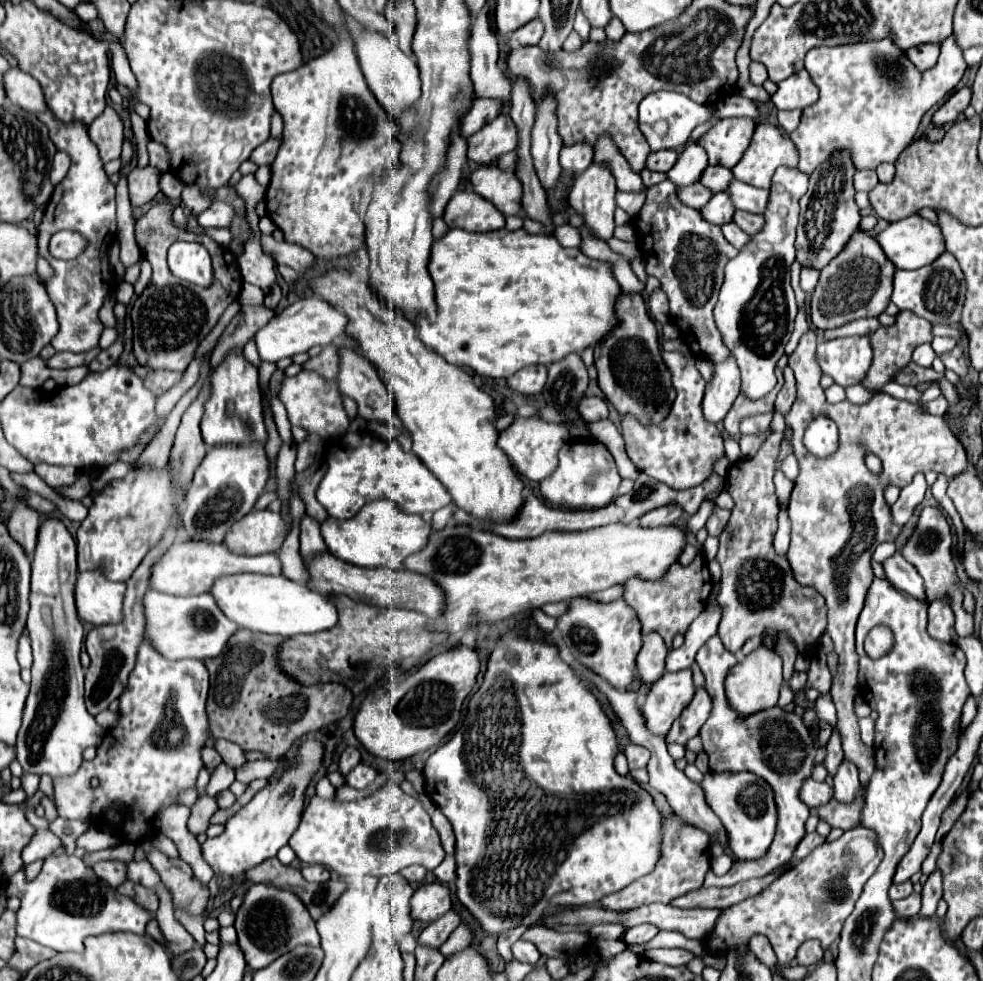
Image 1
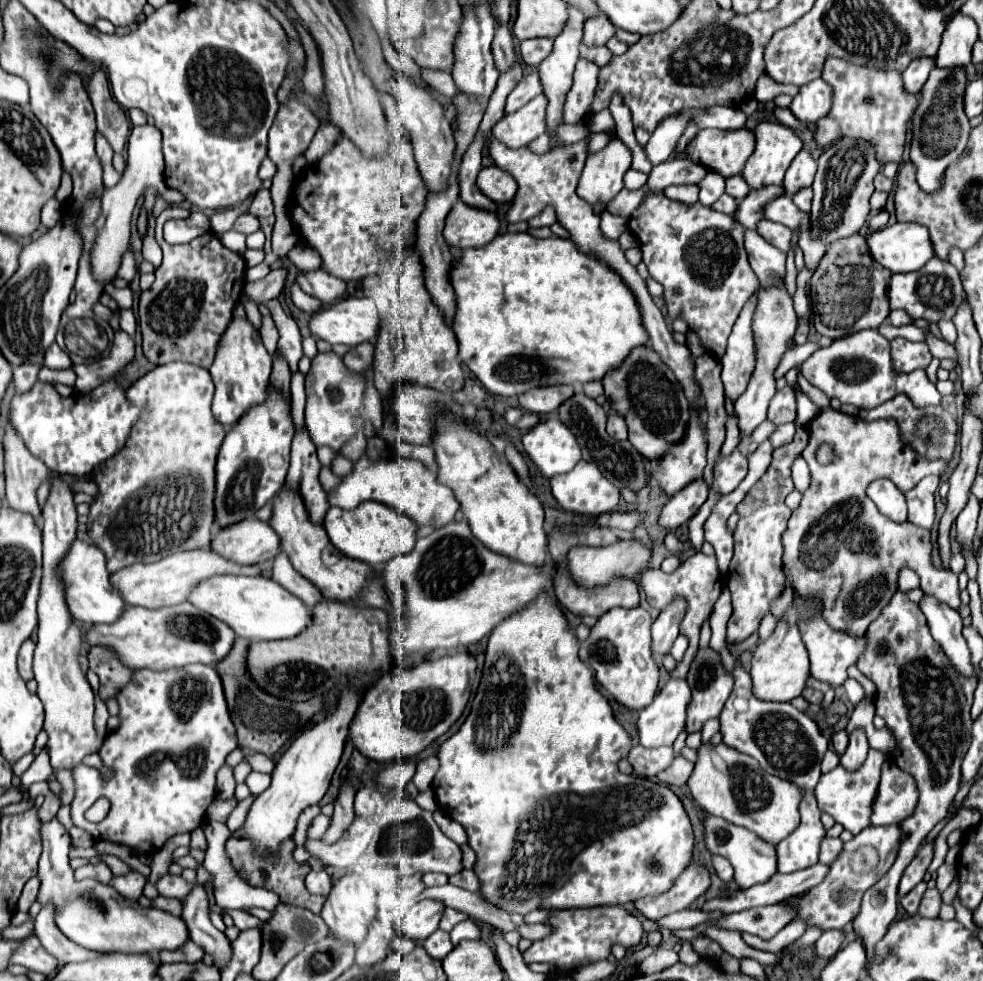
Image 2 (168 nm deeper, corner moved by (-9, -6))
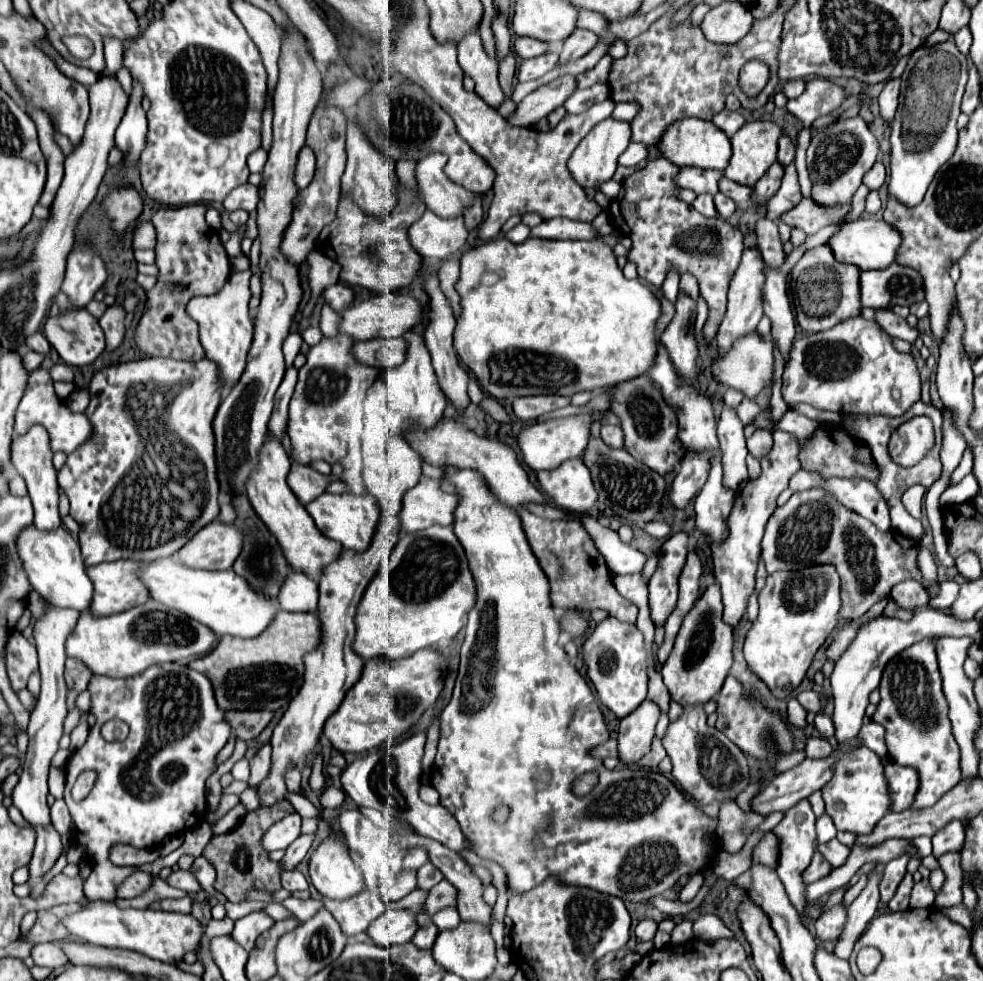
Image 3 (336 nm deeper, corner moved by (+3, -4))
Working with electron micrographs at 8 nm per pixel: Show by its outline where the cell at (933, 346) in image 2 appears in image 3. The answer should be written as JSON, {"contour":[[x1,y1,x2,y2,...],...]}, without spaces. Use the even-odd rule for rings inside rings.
{"contour":[[878,309,878,311,876,311,876,321,878,321,878,325,880,325,890,337,898,337,898,339,904,339,904,341,908,341,908,343,914,343,914,341,920,337,920,333,918,333,916,327,910,327,910,325,906,323,906,319,898,317,898,315,892,313,890,309]]}

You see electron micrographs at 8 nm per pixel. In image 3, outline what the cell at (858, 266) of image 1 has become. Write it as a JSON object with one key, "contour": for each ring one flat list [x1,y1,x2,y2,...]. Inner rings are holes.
{"contour":[[828,243,806,251,802,259,794,265,790,291,796,307,798,325,810,333,820,333,830,327,836,327,842,321,860,317,860,311,862,311,860,269,852,263,840,263,834,257]]}

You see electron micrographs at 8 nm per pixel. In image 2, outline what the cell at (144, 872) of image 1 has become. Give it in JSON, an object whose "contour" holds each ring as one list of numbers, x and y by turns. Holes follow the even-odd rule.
{"contour":[[164,875,160,881,158,881,158,891,160,895,164,897,176,897,176,899,184,899,190,891,192,891,192,885,188,885,188,881,184,881,184,877,180,875]]}

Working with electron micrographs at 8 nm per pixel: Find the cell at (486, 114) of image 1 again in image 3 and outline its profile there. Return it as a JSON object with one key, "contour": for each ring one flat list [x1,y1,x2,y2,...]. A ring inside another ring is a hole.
{"contour":[[546,53,546,55,534,57,534,59,522,61,522,65,520,65,522,71,518,69,518,81,526,83,526,81,542,77,544,73,548,73,556,65,556,61,558,61,558,53]]}

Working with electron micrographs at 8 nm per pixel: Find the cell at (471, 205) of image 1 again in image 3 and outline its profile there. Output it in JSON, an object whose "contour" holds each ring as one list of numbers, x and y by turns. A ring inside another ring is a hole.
{"contour":[[426,209,426,213,408,229,408,237,424,259,444,261,466,245,468,231,462,215,446,219]]}

